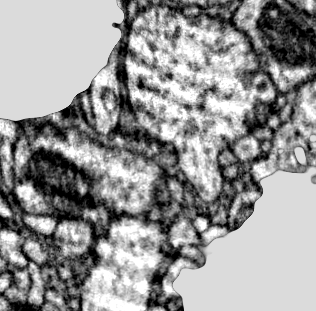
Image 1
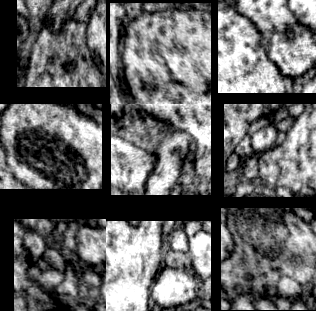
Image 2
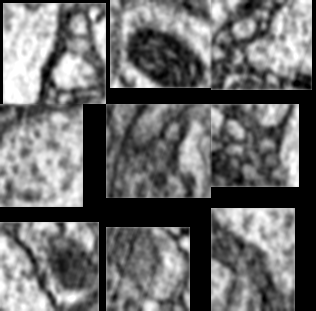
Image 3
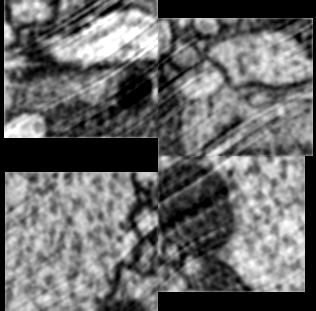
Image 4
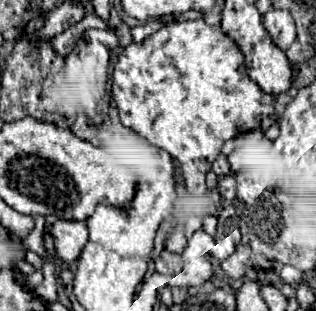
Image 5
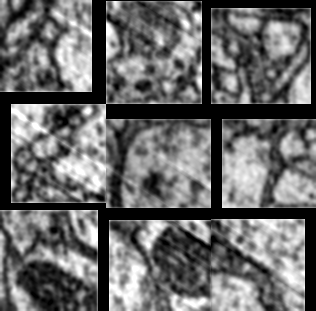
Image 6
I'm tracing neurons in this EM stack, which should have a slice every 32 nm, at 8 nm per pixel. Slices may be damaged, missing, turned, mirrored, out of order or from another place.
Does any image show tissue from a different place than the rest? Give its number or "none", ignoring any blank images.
4

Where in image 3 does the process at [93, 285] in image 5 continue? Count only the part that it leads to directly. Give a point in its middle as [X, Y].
[26, 39]

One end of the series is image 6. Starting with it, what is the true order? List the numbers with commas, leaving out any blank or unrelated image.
6, 1, 3, 2, 5

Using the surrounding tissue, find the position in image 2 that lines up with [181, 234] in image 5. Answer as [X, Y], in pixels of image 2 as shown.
[183, 233]

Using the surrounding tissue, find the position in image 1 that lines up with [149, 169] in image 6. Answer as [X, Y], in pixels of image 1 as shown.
[151, 48]

